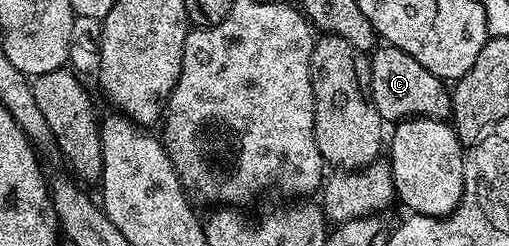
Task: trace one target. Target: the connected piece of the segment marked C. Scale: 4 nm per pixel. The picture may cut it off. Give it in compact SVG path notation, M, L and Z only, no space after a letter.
M380 45L371 52L370 62L372 65L372 100L381 119L399 121L413 117L442 120L449 118L450 91L445 80L434 77L430 69L422 69L422 65L418 65L418 61L410 57L410 53L402 53L402 49L397 47Z

